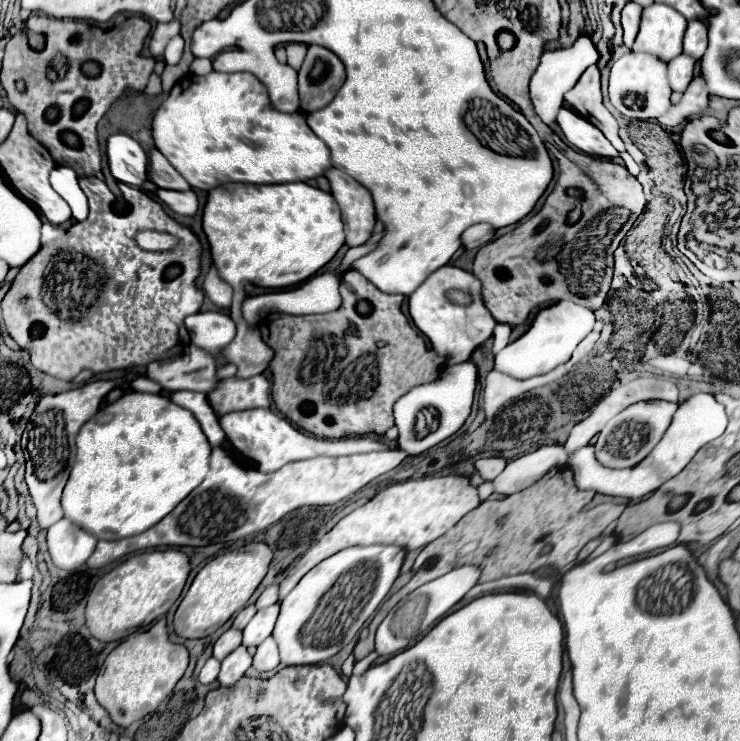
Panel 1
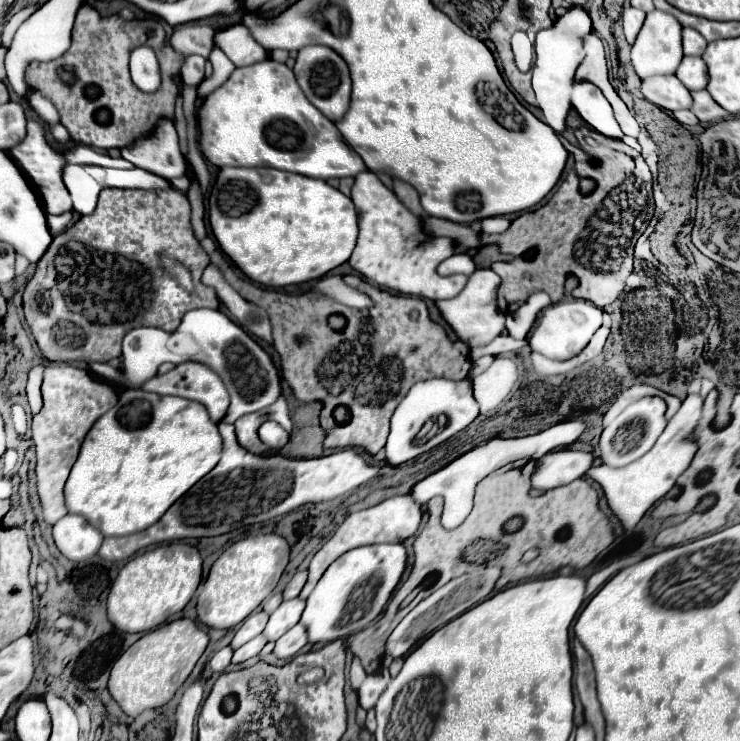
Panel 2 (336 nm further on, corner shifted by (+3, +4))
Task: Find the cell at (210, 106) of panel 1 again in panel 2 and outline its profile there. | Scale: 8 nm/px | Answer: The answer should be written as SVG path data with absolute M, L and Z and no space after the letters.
M263 60L253 66L235 68L225 84L213 90L197 110L199 126L199 150L205 160L217 168L223 166L243 166L243 168L277 168L285 172L295 172L309 178L345 178L357 176L365 170L361 156L347 146L335 124L325 118L309 100L303 96L295 74L285 64L275 60Z

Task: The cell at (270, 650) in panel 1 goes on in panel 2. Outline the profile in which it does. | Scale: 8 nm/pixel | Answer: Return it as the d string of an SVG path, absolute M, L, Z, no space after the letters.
M297 624L297 626L293 626L289 632L285 632L285 634L275 642L273 654L275 654L277 658L293 658L305 644L307 644L305 628L303 628L301 624Z

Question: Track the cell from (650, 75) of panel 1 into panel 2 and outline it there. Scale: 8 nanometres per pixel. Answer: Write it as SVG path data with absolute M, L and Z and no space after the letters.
M649 76L641 80L641 94L651 104L663 110L681 110L691 108L693 100L689 90L677 80L677 76Z

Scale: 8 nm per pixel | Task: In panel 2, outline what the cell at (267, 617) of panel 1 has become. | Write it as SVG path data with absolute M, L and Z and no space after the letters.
M299 598L293 600L285 600L281 602L281 606L269 616L269 622L263 630L263 636L271 642L275 642L279 636L283 636L289 628L293 628L299 622L299 616L305 608L305 602Z

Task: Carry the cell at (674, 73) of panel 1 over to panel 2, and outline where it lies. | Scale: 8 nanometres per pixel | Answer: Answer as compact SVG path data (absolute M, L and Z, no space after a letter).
M683 56L675 76L687 90L703 90L707 86L707 66L697 56Z

